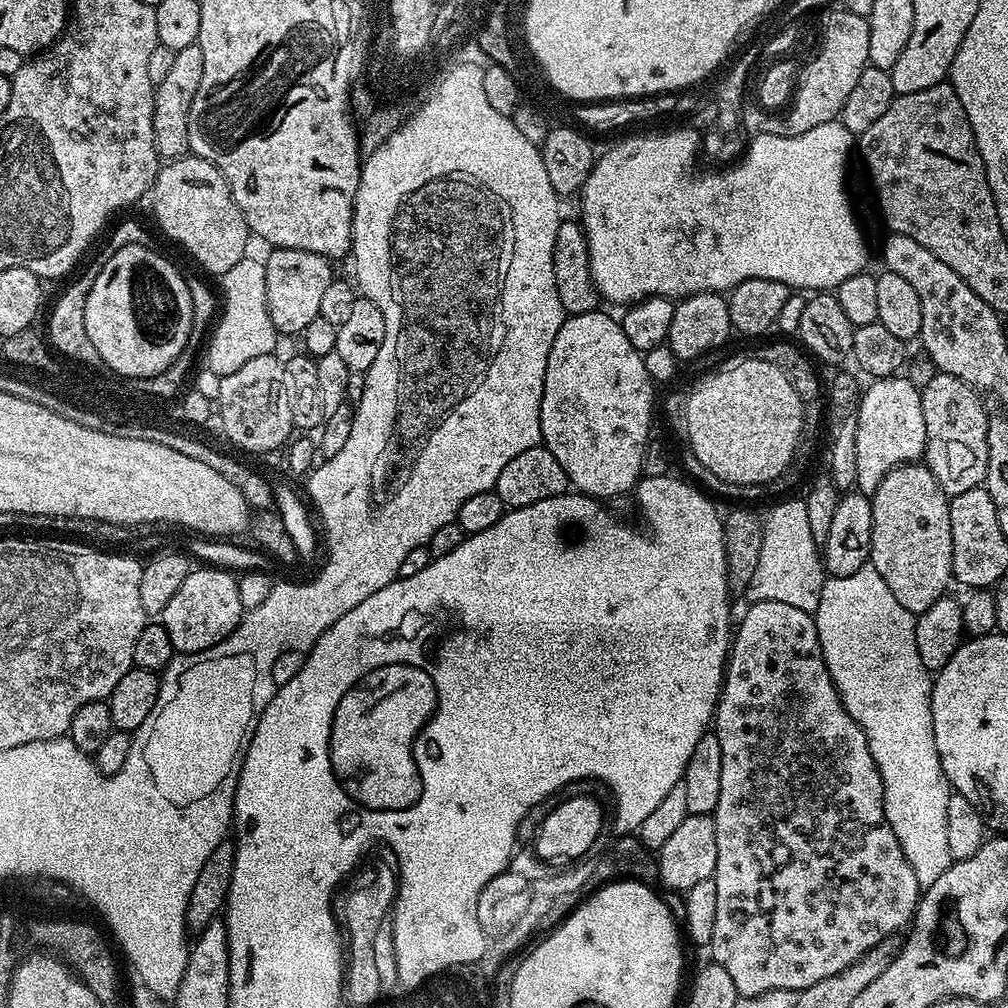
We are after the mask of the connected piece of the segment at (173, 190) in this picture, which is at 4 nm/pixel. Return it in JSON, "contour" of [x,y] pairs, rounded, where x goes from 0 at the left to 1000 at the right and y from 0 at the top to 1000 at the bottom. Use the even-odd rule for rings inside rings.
{"contour":[[[184,153],[174,159],[168,159],[155,172],[155,179],[149,188],[151,194],[151,210],[155,213],[155,222],[175,242],[180,242],[200,265],[219,276],[226,268],[231,267],[238,257],[242,256],[244,238],[248,227],[240,208],[230,195],[226,178],[208,161],[199,155]]]}

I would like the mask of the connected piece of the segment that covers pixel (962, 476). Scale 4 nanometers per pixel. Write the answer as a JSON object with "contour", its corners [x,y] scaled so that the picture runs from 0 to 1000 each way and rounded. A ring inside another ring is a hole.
{"contour":[[[930,369],[913,390],[915,395],[915,415],[919,415],[919,442],[917,443],[916,459],[927,470],[933,485],[946,493],[957,486],[973,483],[982,471],[982,449],[980,446],[980,416],[978,407],[972,398],[972,392],[958,379],[946,375],[938,369]]]}

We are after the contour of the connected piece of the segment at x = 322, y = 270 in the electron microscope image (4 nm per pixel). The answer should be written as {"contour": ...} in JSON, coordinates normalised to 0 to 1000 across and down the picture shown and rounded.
{"contour":[[[271,246],[263,264],[263,296],[268,319],[275,330],[300,331],[308,319],[318,313],[321,293],[329,278],[330,263],[321,254],[295,246]]]}

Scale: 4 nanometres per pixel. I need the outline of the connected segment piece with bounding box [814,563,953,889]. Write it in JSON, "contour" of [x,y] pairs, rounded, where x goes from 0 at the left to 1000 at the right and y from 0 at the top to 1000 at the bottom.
{"contour":[[[864,559],[857,560],[855,565],[847,565],[847,569],[838,571],[821,571],[818,574],[815,585],[813,586],[813,596],[812,605],[808,609],[812,633],[815,641],[815,649],[819,661],[823,665],[823,673],[828,677],[832,686],[833,694],[836,696],[837,703],[857,721],[857,727],[863,740],[863,748],[867,748],[867,756],[875,768],[877,777],[877,807],[881,813],[881,818],[887,823],[891,835],[895,839],[895,847],[899,847],[899,855],[907,859],[907,871],[911,871],[914,882],[927,879],[927,875],[935,867],[938,867],[940,858],[944,856],[942,839],[938,839],[938,796],[942,789],[942,779],[935,764],[935,756],[931,748],[931,740],[927,736],[927,716],[925,715],[925,671],[921,663],[915,660],[915,653],[911,653],[911,637],[909,636],[909,611],[883,589],[883,581],[875,577],[875,569],[867,565]]]}

